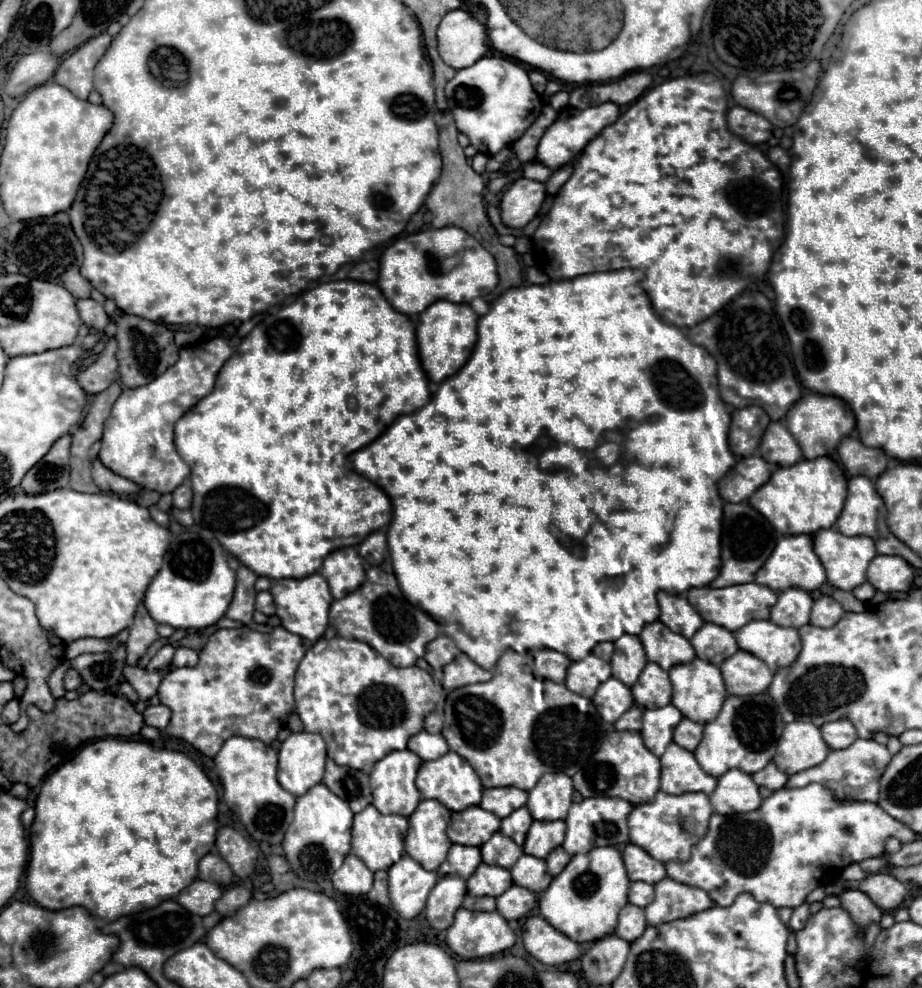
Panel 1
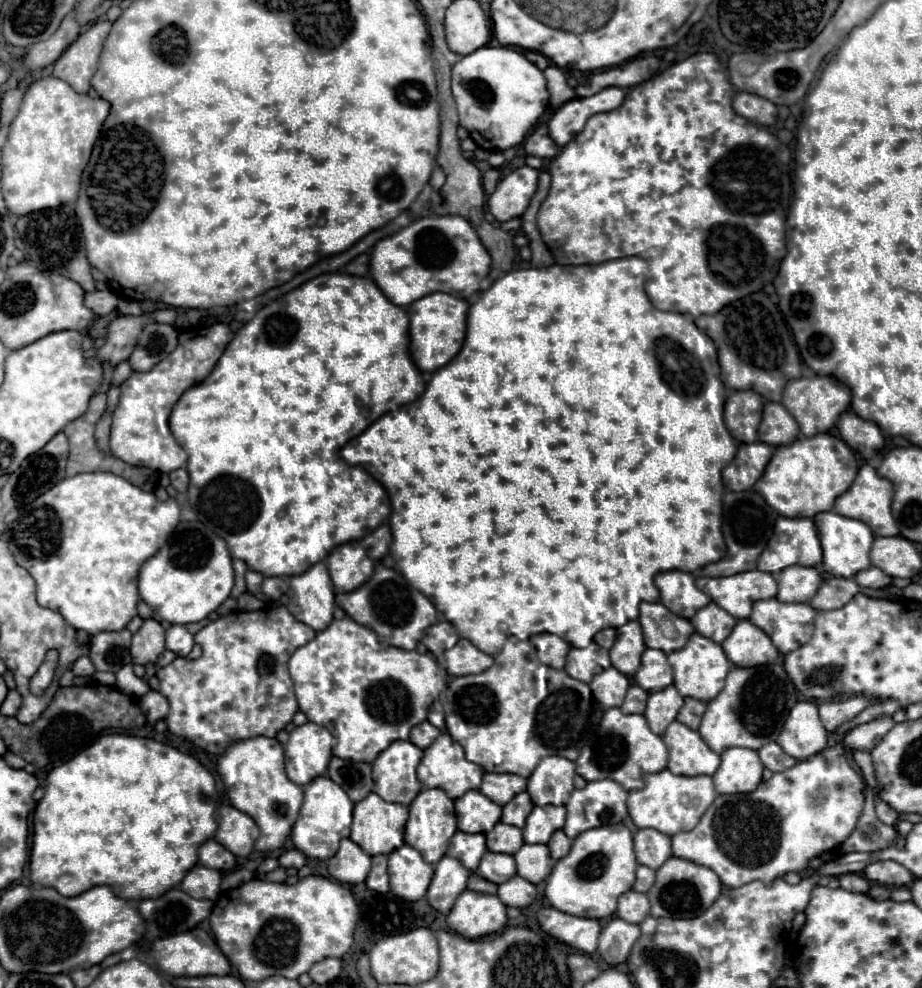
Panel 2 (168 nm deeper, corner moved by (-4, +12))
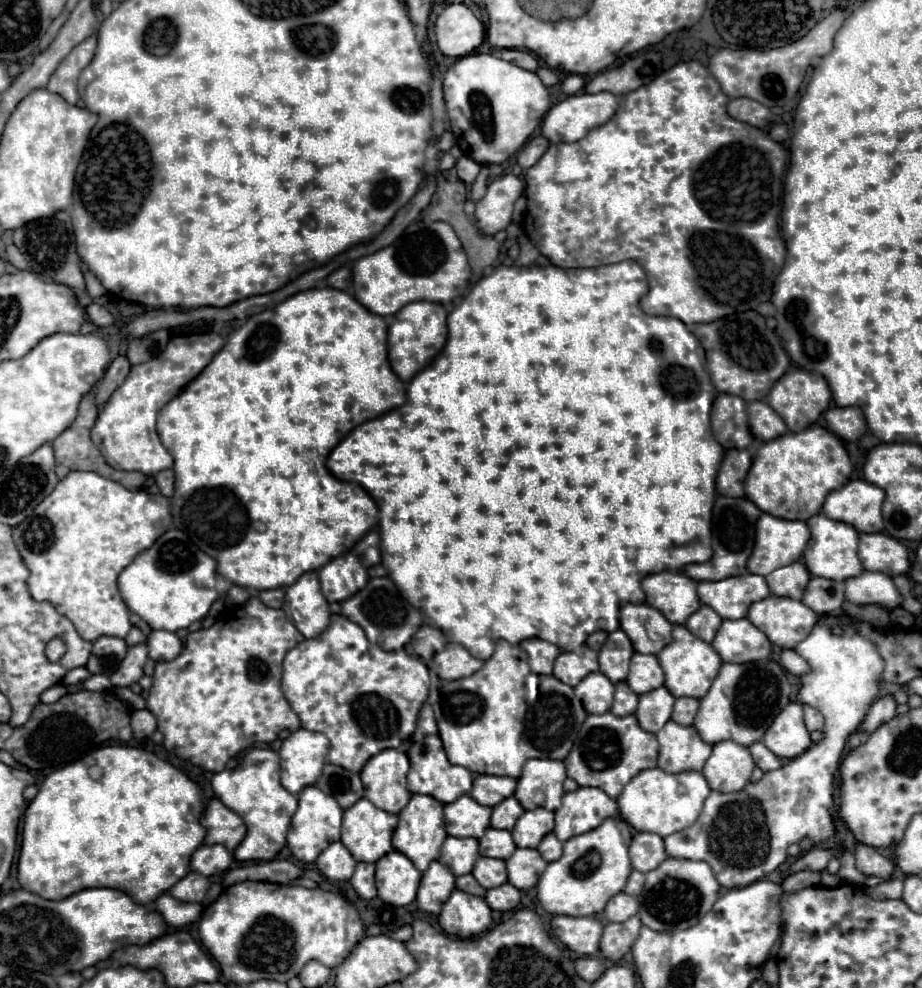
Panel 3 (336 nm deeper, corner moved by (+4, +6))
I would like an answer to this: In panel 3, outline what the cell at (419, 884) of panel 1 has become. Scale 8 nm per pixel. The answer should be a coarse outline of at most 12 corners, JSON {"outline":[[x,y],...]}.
{"outline":[[398,850],[376,862],[378,898],[392,906],[416,900],[420,872]]}

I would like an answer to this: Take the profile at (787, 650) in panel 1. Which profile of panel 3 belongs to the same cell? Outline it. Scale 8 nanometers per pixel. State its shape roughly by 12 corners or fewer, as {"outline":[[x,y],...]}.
{"outline":[[768,596],[750,606],[748,620],[794,648],[818,614],[798,600]]}

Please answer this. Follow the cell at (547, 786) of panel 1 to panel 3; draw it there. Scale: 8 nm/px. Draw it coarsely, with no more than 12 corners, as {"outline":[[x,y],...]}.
{"outline":[[528,760],[514,796],[524,810],[558,810],[562,760]]}

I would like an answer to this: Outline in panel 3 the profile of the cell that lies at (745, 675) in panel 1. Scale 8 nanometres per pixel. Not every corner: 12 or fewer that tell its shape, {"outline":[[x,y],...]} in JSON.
{"outline":[[748,618],[724,620],[712,648],[724,662],[758,662],[772,644]]}

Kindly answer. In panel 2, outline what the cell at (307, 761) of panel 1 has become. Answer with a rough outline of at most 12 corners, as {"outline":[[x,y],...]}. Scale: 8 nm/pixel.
{"outline":[[306,722],[290,732],[286,774],[304,786],[324,776],[334,736]]}

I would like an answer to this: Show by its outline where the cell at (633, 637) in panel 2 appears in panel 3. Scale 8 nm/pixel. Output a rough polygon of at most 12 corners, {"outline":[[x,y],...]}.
{"outline":[[622,630],[608,634],[600,672],[614,684],[626,680],[632,642]]}

